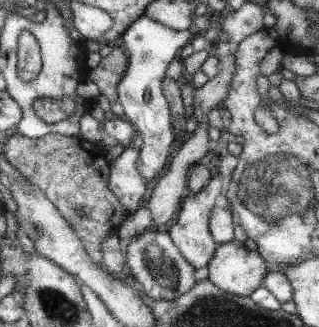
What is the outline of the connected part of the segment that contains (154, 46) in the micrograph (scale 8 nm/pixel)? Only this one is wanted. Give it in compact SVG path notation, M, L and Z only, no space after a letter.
M142 16L133 22L120 38L121 49L129 55L129 67L125 77L117 85L117 99L124 109L124 119L133 125L142 137L143 145L139 149L137 170L145 179L146 184L166 164L170 145L174 140L174 129L171 125L169 105L162 93L164 71L172 59L178 58L183 46L193 37L189 29L176 31Z

